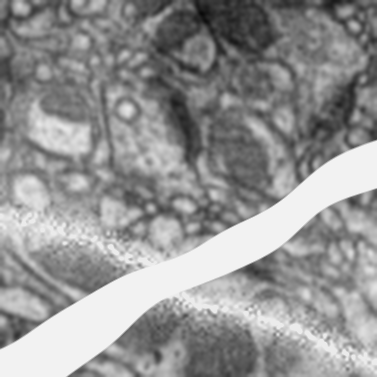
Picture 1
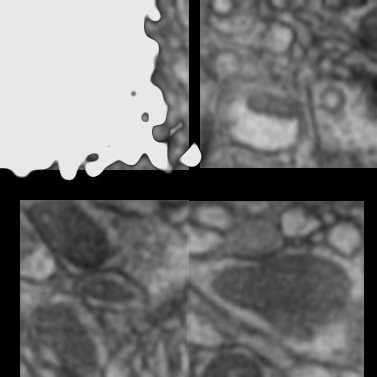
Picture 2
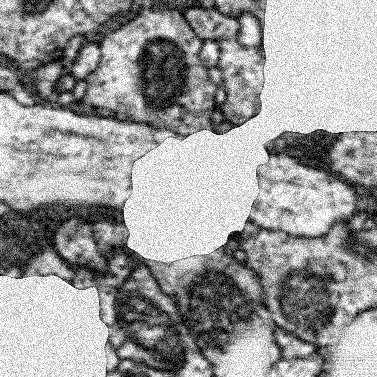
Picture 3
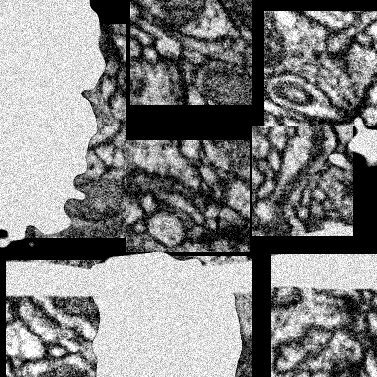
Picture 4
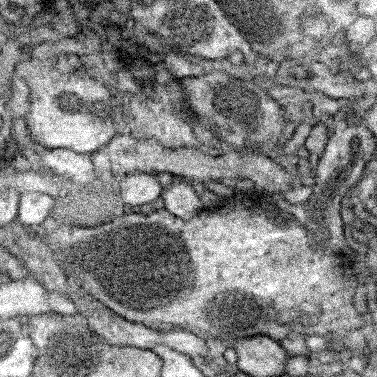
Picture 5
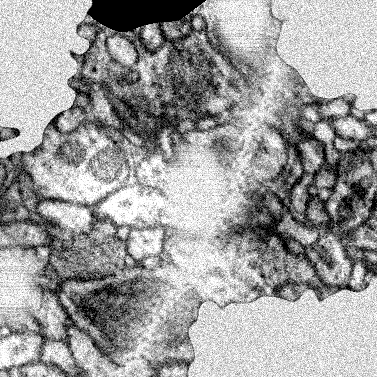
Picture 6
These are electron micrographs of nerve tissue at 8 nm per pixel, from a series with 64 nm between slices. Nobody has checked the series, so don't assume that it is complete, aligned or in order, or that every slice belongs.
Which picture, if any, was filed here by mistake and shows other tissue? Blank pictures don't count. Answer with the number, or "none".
3

